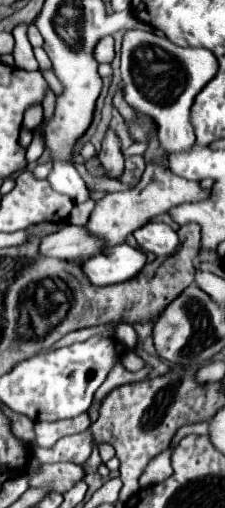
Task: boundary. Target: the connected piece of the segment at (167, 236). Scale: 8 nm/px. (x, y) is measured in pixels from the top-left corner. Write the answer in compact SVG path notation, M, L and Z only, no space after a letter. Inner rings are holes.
M150 221L144 227L136 229L134 237L142 251L150 251L156 257L170 257L180 245L178 233L170 225L158 221Z

